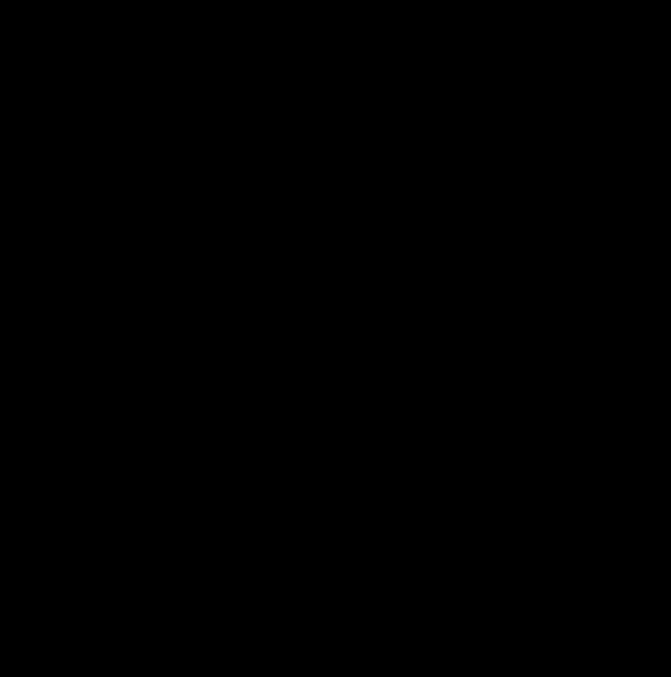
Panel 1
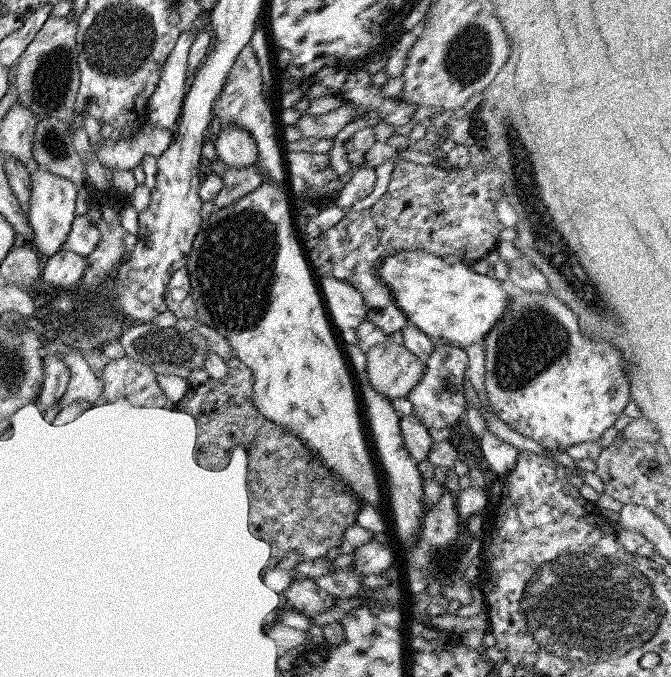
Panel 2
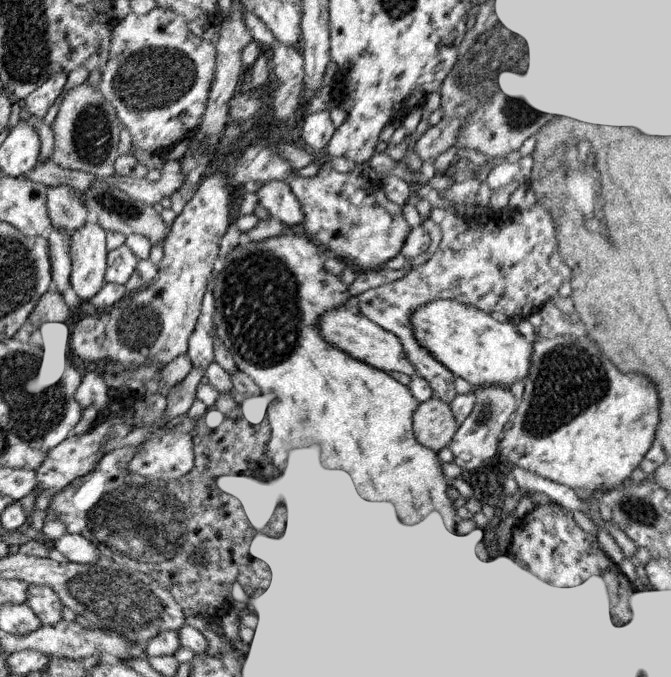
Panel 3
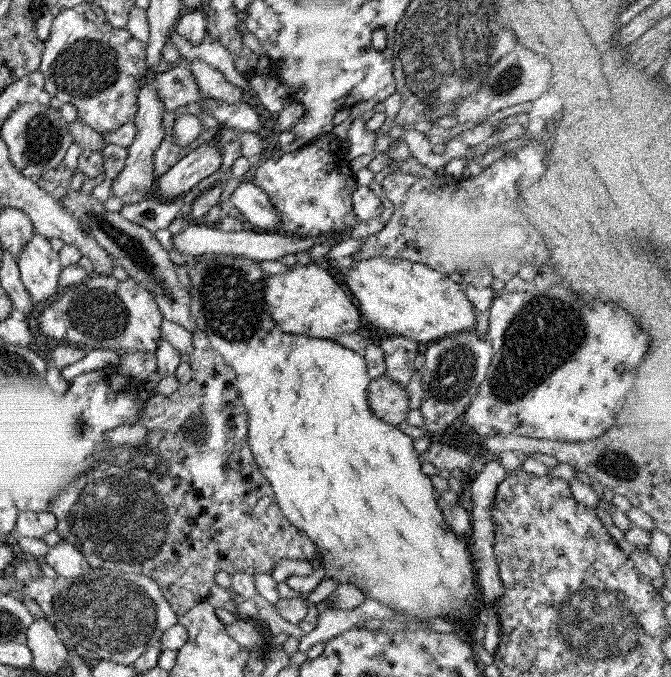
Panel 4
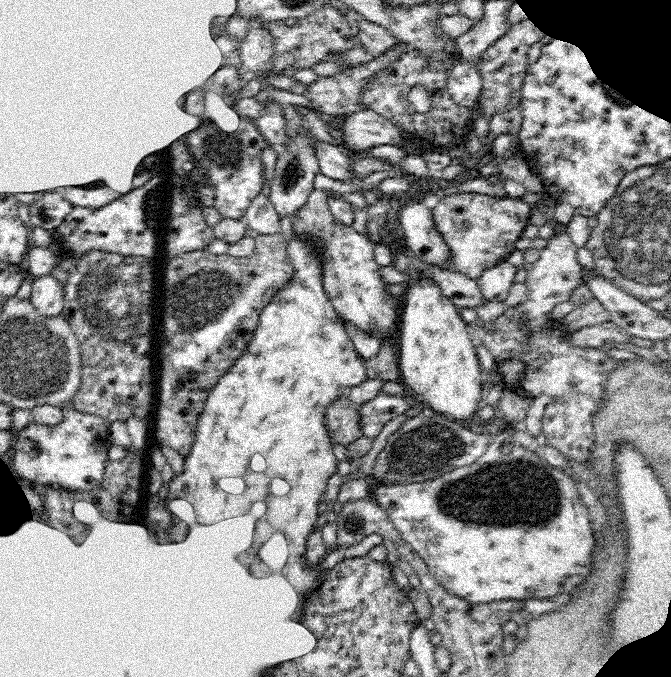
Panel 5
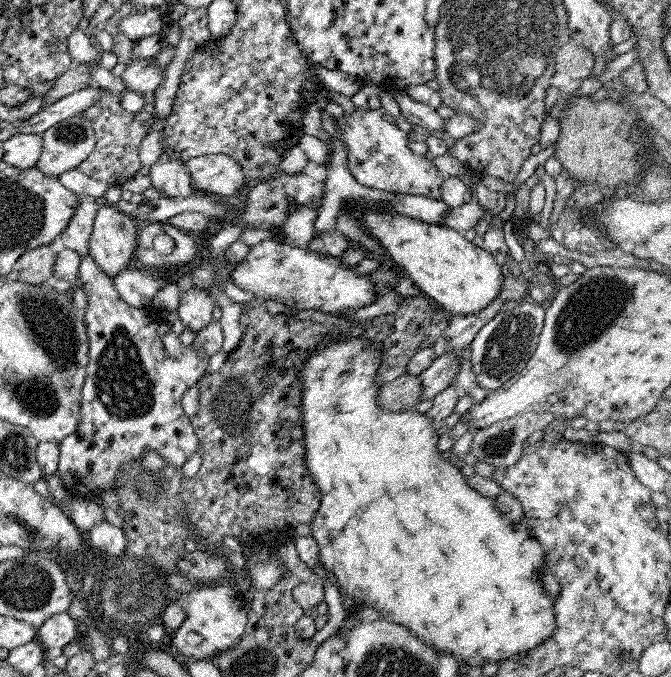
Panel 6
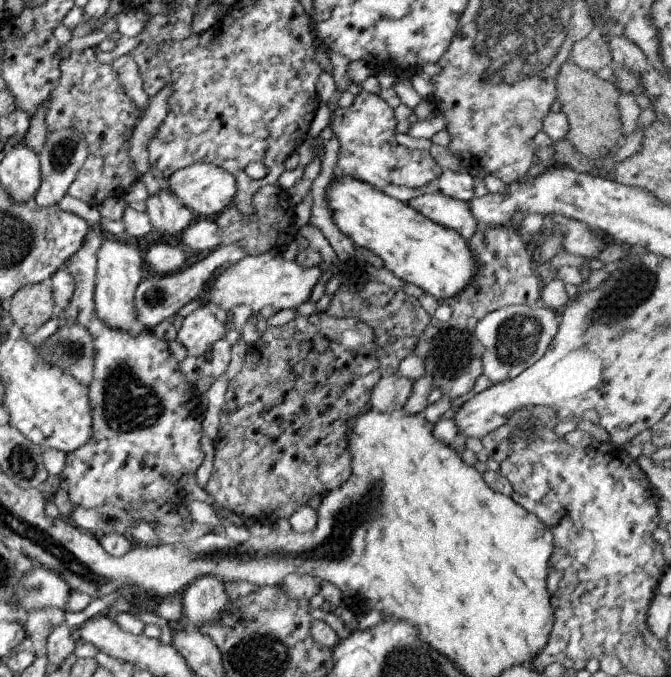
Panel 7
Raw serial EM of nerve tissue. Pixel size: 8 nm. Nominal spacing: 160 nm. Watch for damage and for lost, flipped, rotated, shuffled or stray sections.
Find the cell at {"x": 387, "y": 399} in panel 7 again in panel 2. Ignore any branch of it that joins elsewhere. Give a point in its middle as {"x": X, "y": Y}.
{"x": 392, "y": 371}

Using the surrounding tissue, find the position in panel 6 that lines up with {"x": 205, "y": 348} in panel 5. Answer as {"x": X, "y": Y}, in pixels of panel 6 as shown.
{"x": 252, "y": 439}

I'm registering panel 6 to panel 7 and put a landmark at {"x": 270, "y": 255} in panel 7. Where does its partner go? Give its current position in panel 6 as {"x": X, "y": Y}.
{"x": 279, "y": 254}

